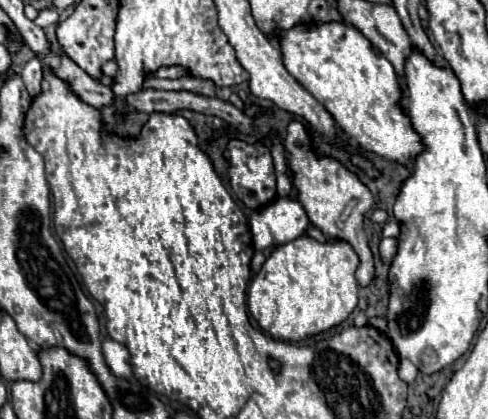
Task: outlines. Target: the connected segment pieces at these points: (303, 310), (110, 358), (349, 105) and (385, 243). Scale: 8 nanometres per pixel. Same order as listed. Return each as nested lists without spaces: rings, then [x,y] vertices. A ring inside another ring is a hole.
[[[299,236],[299,238],[279,246],[277,250],[273,250],[273,254],[265,260],[263,268],[253,278],[253,282],[247,290],[249,312],[257,320],[261,330],[271,334],[275,340],[299,342],[309,336],[321,334],[321,332],[345,322],[347,316],[355,310],[357,288],[359,288],[357,280],[355,280],[357,268],[359,268],[359,256],[343,240],[329,240],[329,242],[321,244],[309,236]]]
[[[111,338],[103,340],[103,356],[105,356],[105,362],[115,376],[129,378],[133,374],[131,362],[129,362],[129,350],[125,348],[125,344],[115,342]]]
[[[341,22],[323,26],[297,26],[281,34],[279,48],[283,52],[283,64],[289,74],[331,112],[339,128],[349,138],[353,138],[365,152],[373,152],[395,164],[409,166],[425,150],[421,136],[411,126],[409,114],[401,108],[403,86],[399,74],[395,72],[393,64],[381,52],[377,52],[377,48],[373,48],[373,44],[357,28]]]
[[[383,238],[381,244],[379,244],[379,252],[381,252],[381,258],[383,262],[391,262],[395,252],[399,248],[399,240],[397,238]]]

